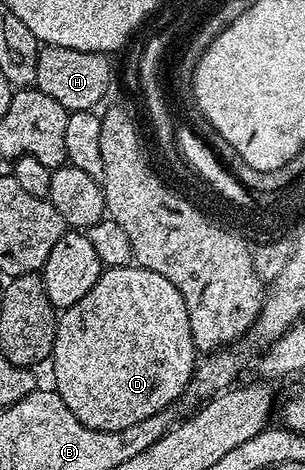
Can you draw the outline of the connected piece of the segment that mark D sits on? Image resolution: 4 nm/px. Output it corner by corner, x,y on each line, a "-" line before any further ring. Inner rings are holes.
139,266
104,268
98,282
94,282
94,290
90,290
90,294
85,294
80,301
74,302
74,306
63,309
56,321
56,337
50,357
52,376
56,379
54,389
66,402
74,417
86,427
92,427
96,431
120,431
124,427
133,426
136,422
150,418
151,415
171,409
176,404
175,400
185,395
197,363
198,353
190,334
190,318
186,310
186,302
182,302
182,294
178,294
178,290
174,290
174,286
166,282
166,278
162,278
162,274
154,274
154,270
146,270

